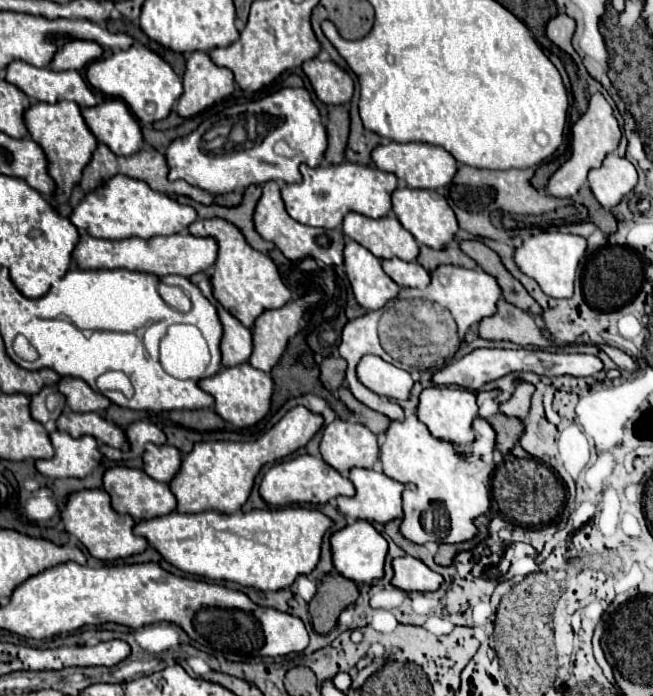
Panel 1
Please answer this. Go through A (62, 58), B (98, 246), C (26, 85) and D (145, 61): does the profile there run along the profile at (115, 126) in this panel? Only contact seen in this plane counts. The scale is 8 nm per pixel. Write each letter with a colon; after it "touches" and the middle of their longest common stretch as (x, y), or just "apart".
A: apart
B: apart
C: touches (91, 106)
D: touches (127, 106)

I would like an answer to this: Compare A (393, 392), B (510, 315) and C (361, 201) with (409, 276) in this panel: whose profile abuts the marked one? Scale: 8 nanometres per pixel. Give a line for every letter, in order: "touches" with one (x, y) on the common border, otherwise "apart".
A: apart
B: apart
C: apart

